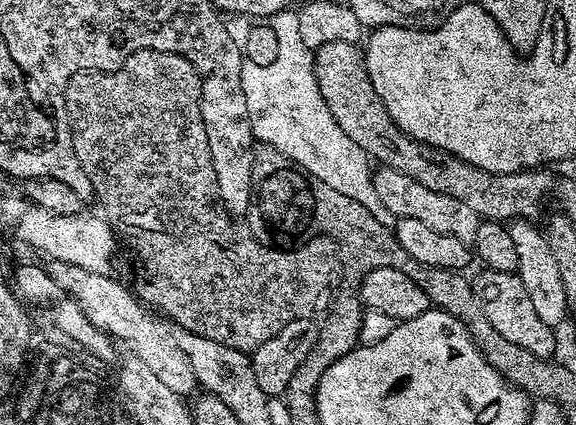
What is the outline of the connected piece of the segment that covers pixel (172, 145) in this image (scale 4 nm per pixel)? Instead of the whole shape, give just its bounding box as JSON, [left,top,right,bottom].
[52,51,342,353]

